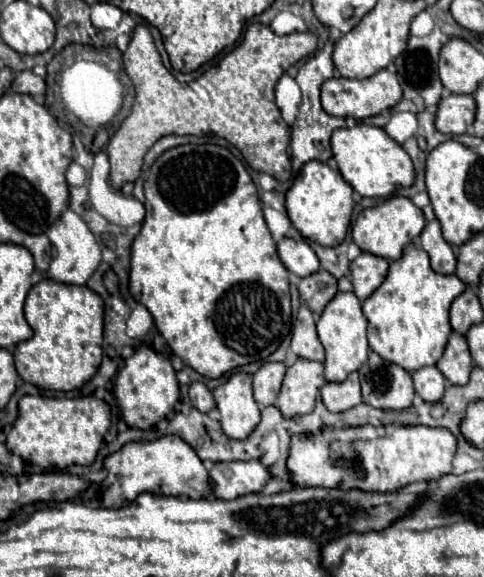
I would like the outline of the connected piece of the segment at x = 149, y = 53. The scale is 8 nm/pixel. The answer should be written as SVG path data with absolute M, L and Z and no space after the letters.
M144 23L136 25L130 45L123 53L123 69L126 75L132 79L136 87L136 97L130 115L122 121L120 129L112 135L106 153L110 157L110 183L116 191L122 189L126 181L136 181L142 169L142 159L146 151L164 135L202 135L202 133L214 133L228 143L232 143L246 159L246 163L254 171L264 171L272 175L278 181L288 181L290 179L290 157L288 157L288 145L290 145L290 125L280 115L280 109L276 107L274 101L274 85L280 79L280 75L300 61L302 57L310 55L316 49L316 35L310 31L304 33L290 33L290 35L276 35L270 27L262 23L252 23L246 33L242 43L226 53L218 65L210 67L204 75L189 83L181 83L172 77L172 73L162 65L160 53L154 45L154 39Z

